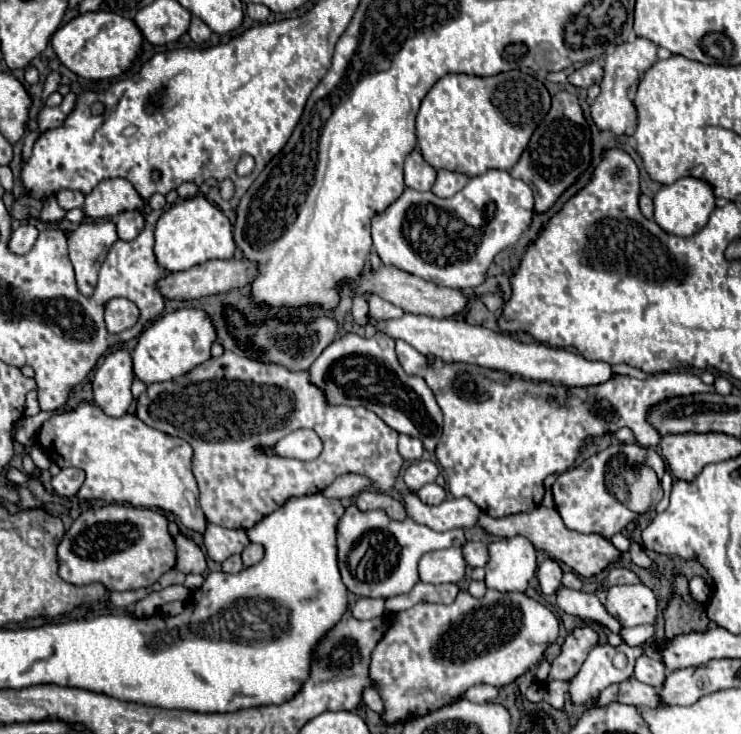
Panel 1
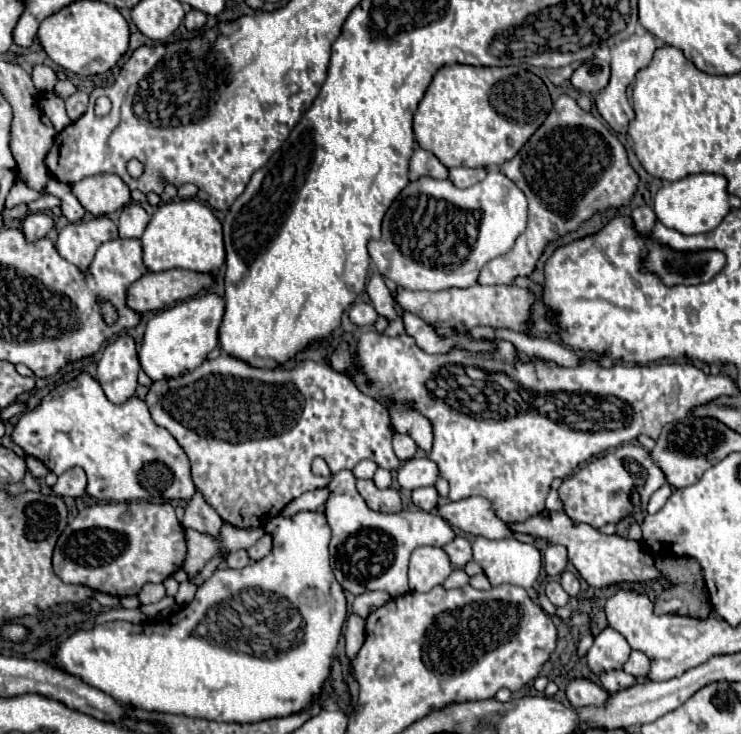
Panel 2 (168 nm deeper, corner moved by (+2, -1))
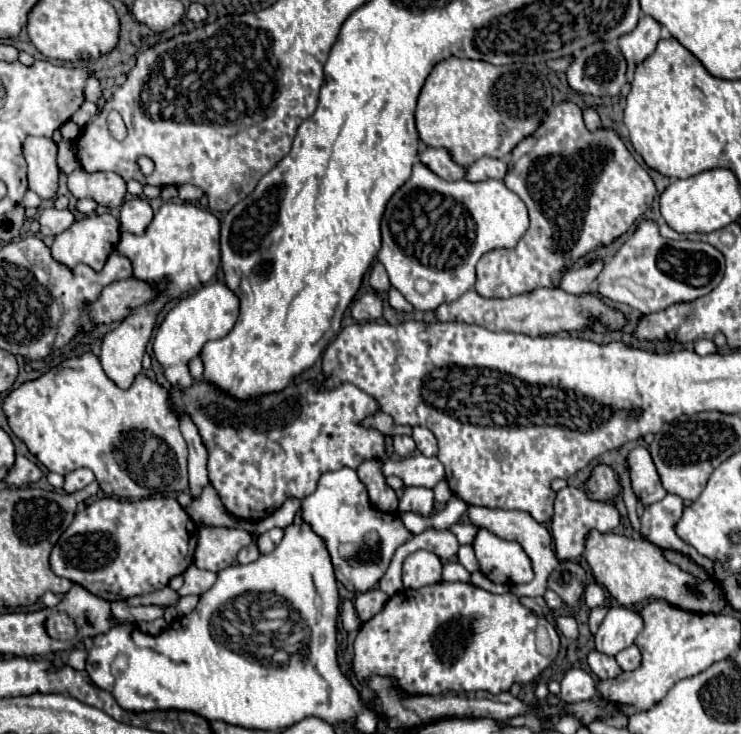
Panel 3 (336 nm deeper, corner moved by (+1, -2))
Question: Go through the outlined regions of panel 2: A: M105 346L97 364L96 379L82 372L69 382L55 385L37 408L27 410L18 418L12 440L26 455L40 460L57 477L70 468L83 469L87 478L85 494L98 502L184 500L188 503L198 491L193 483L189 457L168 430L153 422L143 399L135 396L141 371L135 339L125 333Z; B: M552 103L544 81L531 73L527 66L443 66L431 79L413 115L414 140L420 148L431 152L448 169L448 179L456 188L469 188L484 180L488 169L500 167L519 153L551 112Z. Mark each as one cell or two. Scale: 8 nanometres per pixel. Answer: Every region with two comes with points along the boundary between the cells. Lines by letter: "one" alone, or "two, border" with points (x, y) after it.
A: two, border (96, 379), (104, 395), (112, 403), (122, 403), (129, 397), (134, 396)
B: two, border (447, 168), (466, 166), (484, 168), (486, 170)

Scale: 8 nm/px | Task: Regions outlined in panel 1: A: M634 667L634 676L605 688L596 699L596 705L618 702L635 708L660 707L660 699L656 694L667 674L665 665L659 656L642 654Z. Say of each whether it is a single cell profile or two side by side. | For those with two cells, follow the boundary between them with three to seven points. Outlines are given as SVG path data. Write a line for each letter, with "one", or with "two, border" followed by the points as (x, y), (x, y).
A: two, border (633, 676), (645, 683), (657, 690)

